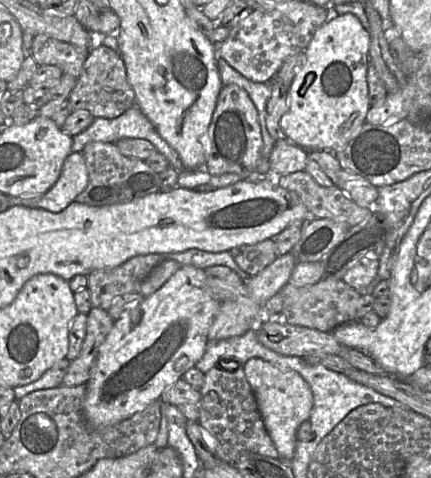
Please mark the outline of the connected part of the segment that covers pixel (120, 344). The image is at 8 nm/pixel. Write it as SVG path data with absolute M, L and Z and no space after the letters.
M181 265L156 292L131 311L123 312L100 345L91 377L86 382L84 414L87 423L92 428L113 426L160 400L163 391L183 377L203 356L207 334L219 307L220 302L212 297L208 288L205 269Z

